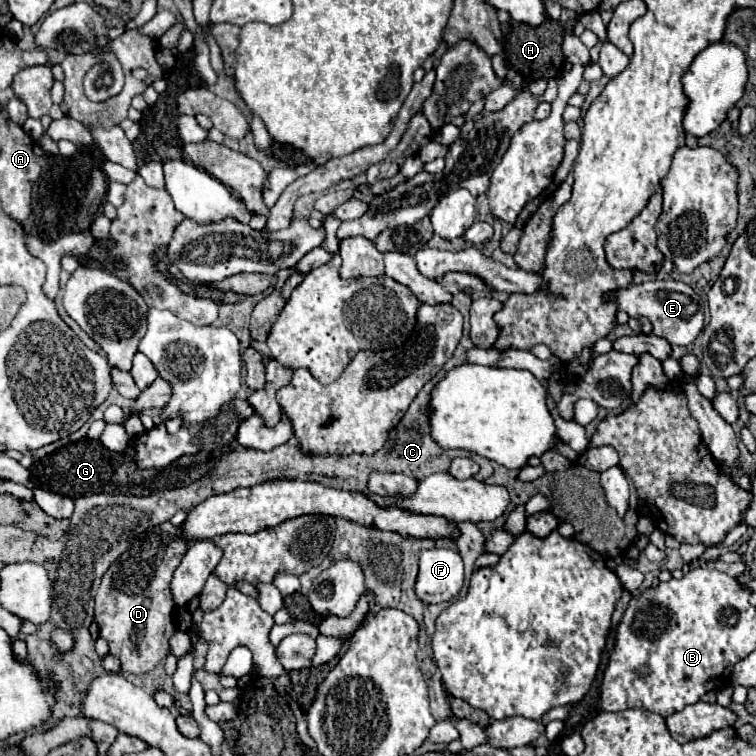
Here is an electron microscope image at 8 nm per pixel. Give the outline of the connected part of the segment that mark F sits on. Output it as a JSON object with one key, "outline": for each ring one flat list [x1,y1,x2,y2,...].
{"outline":[[428,549,420,553,416,595,424,603,444,603,458,595,464,585,464,565,458,551]]}

